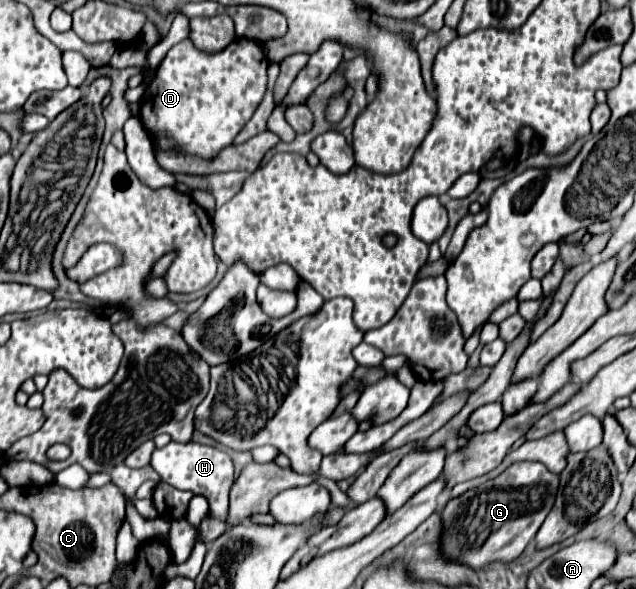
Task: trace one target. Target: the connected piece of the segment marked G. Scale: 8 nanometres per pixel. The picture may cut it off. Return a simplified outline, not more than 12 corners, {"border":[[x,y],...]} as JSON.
{"border":[[540,461],[448,501],[442,553],[516,559],[550,513]]}

